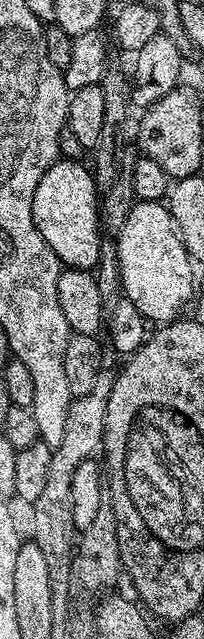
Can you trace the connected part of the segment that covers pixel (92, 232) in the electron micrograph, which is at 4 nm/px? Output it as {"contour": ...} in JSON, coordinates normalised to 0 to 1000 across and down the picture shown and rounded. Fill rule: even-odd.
{"contour":[[[387,249],[275,250],[245,264],[206,274],[206,283],[186,283],[186,296],[167,296],[167,315],[157,332],[167,333],[167,352],[186,365],[245,383],[245,390],[294,405],[319,419],[377,424],[451,424],[485,408],[485,383],[500,376],[500,351],[490,346],[490,321],[480,316],[480,297],[456,280],[456,269]]]}

